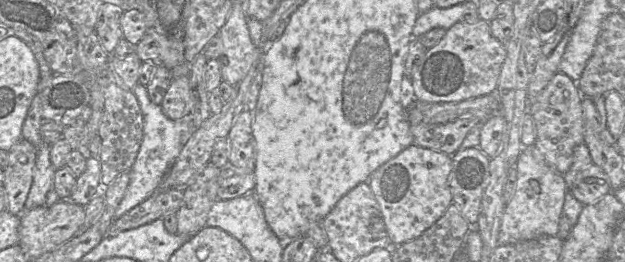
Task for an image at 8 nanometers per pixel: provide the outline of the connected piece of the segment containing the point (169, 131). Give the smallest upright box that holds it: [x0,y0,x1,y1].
[114,83,196,219]

